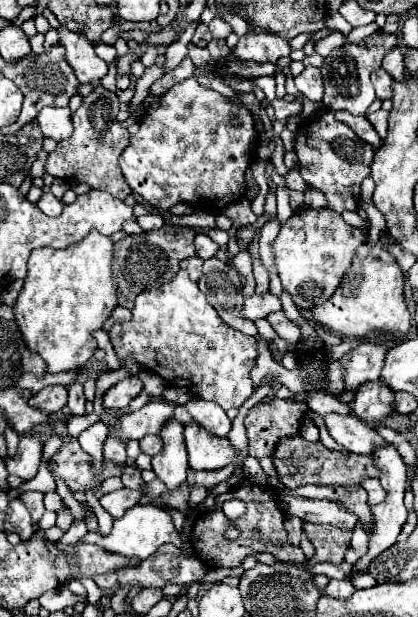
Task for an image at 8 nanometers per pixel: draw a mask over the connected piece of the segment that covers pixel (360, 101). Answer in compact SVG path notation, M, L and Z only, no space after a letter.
M376 32L368 38L364 38L362 44L348 44L338 50L332 50L322 64L322 76L324 76L324 106L328 110L348 110L352 114L366 114L368 106L374 102L374 86L370 82L370 74L382 66L384 56L400 46L398 34L384 34Z

